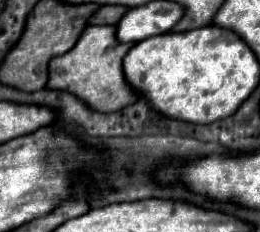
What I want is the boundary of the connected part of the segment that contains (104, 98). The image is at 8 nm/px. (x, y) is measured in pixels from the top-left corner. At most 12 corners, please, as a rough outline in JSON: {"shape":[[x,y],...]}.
{"shape":[[85,29],[49,61],[47,89],[113,113],[139,97],[123,75],[131,45]]}

